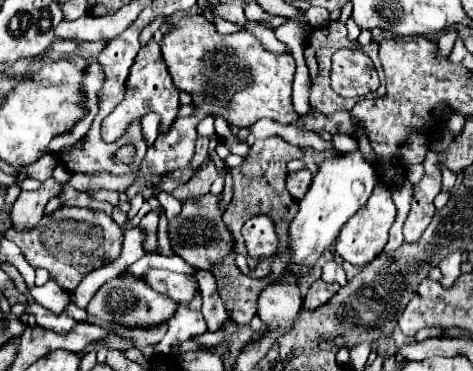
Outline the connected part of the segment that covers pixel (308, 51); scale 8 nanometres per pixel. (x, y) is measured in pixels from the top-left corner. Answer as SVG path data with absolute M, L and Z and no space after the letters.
M329 21L327 25L315 27L305 45L305 63L309 67L309 81L311 81L311 95L309 103L311 107L321 115L333 115L335 111L351 111L353 105L359 101L358 98L343 98L337 95L330 86L331 55L341 47L353 47L353 41L347 39L347 29L339 21Z

